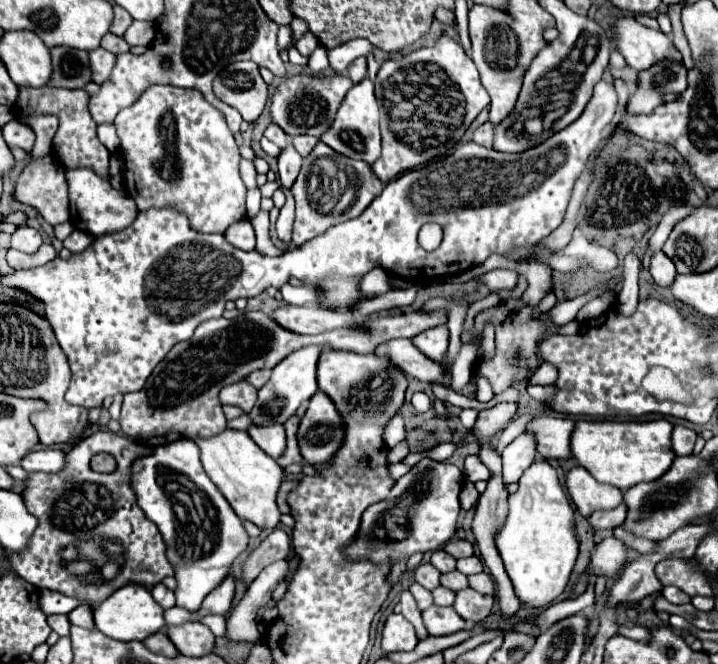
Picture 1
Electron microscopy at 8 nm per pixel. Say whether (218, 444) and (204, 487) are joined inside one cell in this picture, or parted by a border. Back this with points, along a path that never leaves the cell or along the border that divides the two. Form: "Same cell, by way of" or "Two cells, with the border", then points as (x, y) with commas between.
Two cells, with the border (195, 440), (195, 443), (197, 443), (201, 450), (201, 463), (205, 468), (206, 474), (219, 487), (225, 499), (229, 501), (235, 513), (242, 520)

